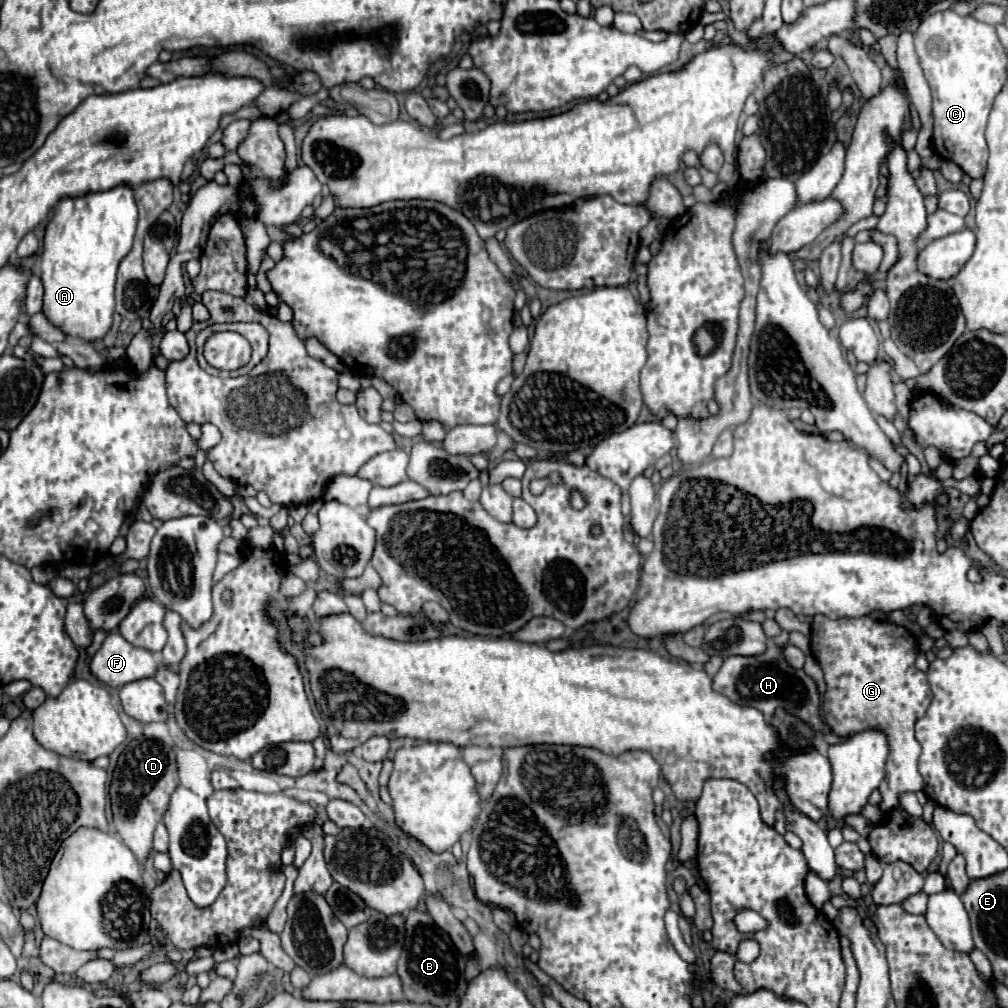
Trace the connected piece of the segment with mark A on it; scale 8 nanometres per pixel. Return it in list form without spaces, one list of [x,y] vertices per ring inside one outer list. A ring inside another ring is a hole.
[[[116,186],[108,192],[86,194],[80,198],[64,198],[54,208],[54,216],[46,226],[44,250],[40,254],[40,280],[44,284],[42,312],[70,338],[82,338],[86,342],[100,340],[112,328],[114,314],[114,282],[120,260],[130,252],[136,230],[138,208],[134,204],[130,186]]]

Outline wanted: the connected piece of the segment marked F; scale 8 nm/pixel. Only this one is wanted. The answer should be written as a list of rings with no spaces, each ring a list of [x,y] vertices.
[[[110,632],[90,660],[90,672],[102,684],[114,688],[154,676],[156,668],[158,662],[152,652],[132,646],[118,632]]]

